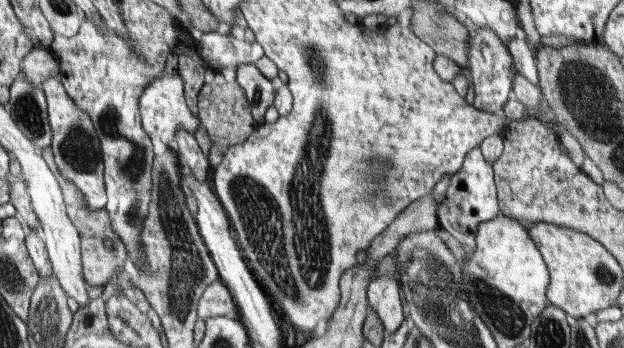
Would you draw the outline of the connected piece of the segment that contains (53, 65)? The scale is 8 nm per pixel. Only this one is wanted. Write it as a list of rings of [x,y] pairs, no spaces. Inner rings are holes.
[[[33,48],[32,52],[24,58],[23,68],[20,74],[26,78],[31,84],[41,86],[51,76],[59,73],[59,64],[53,58],[53,53],[49,50],[41,50],[41,48]]]

